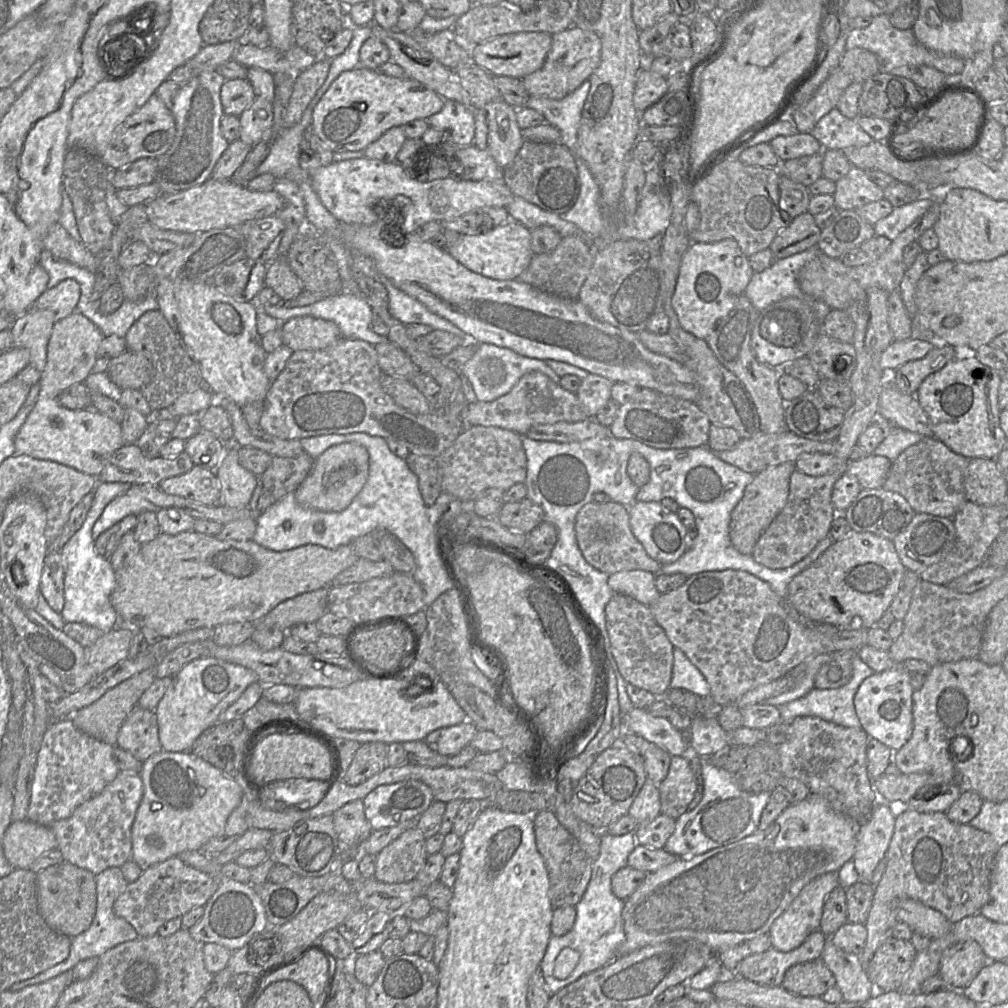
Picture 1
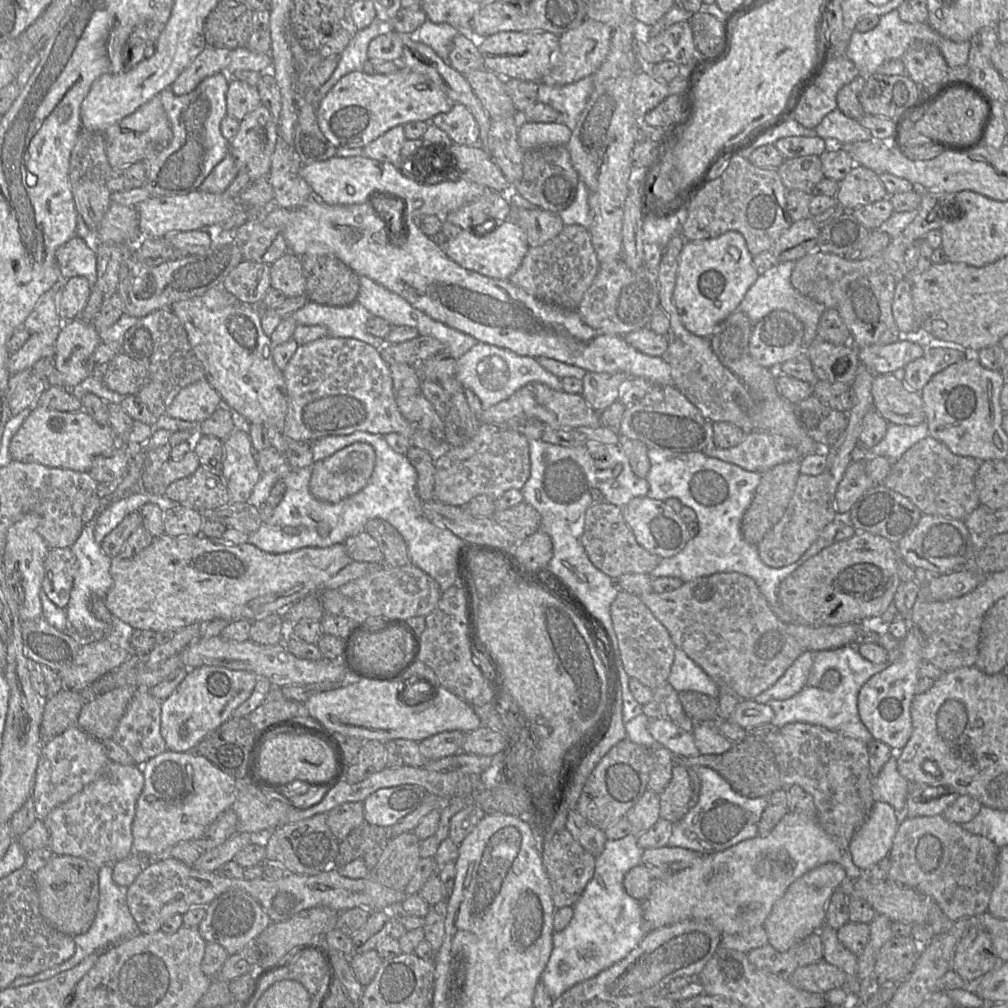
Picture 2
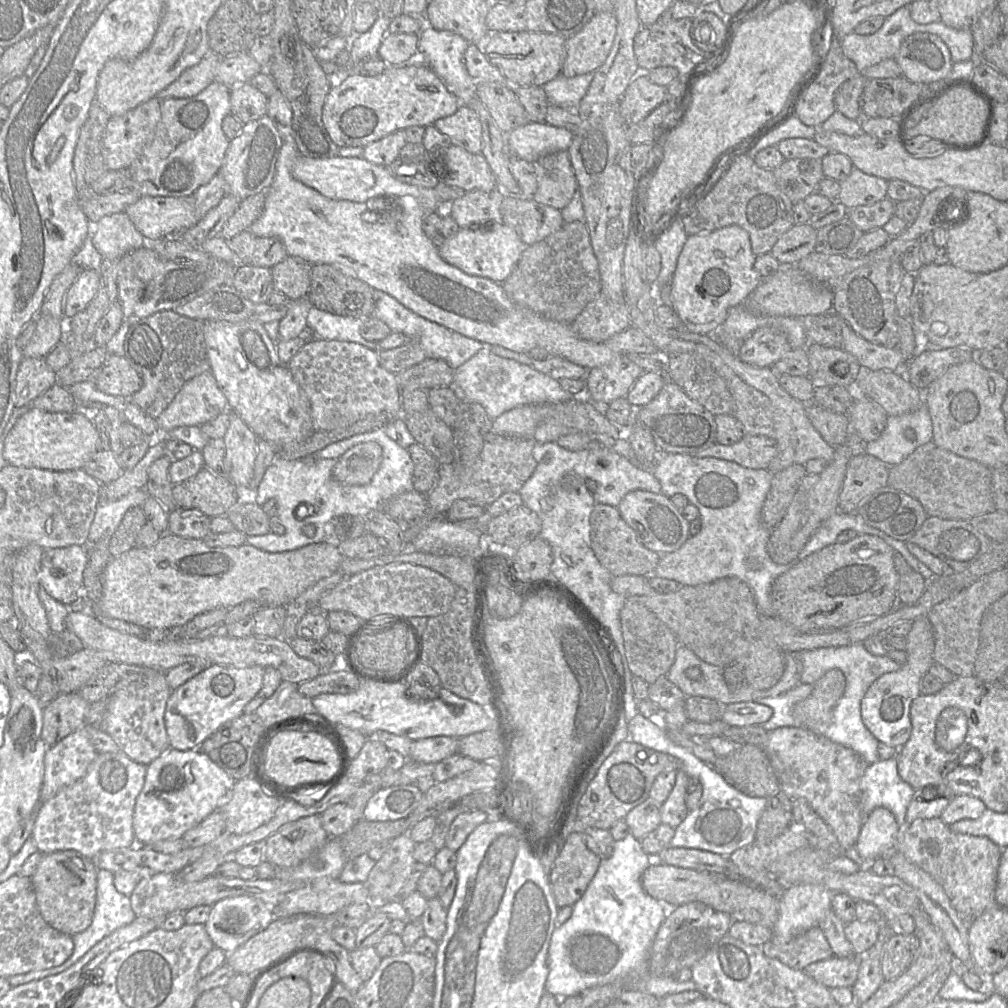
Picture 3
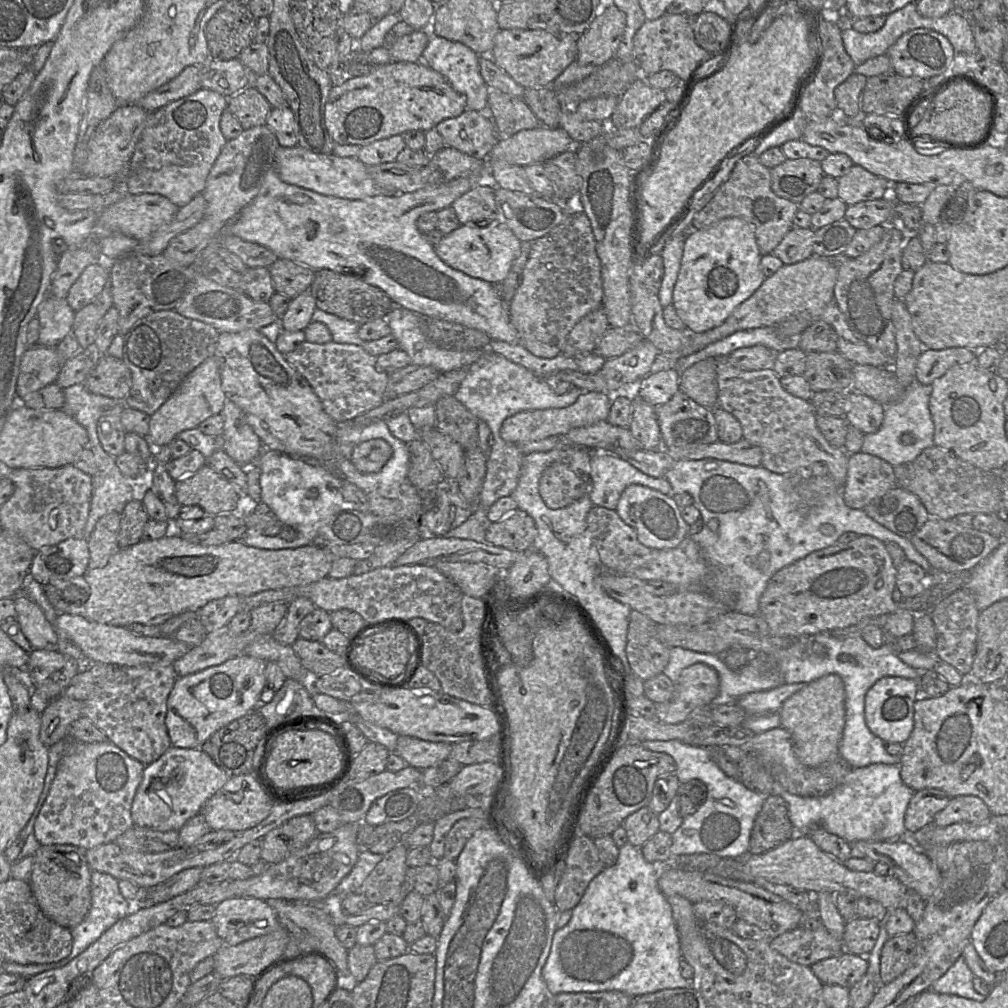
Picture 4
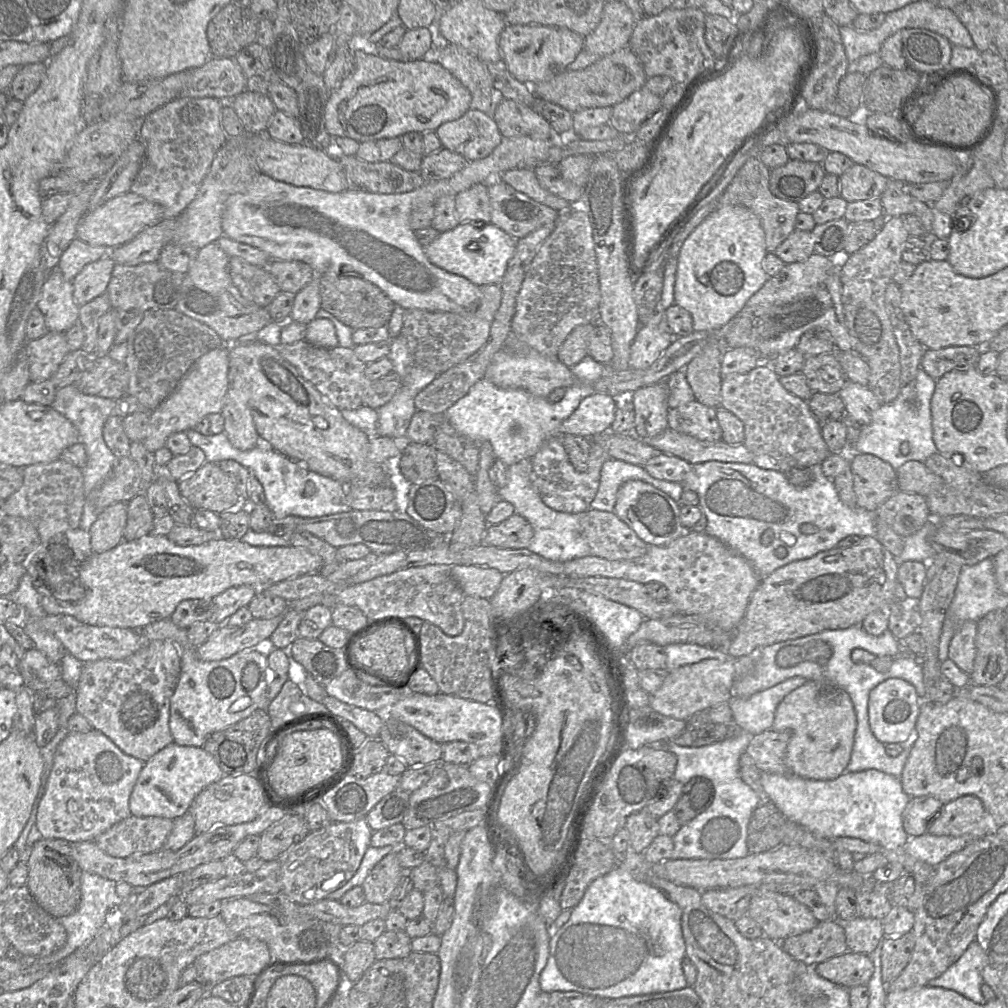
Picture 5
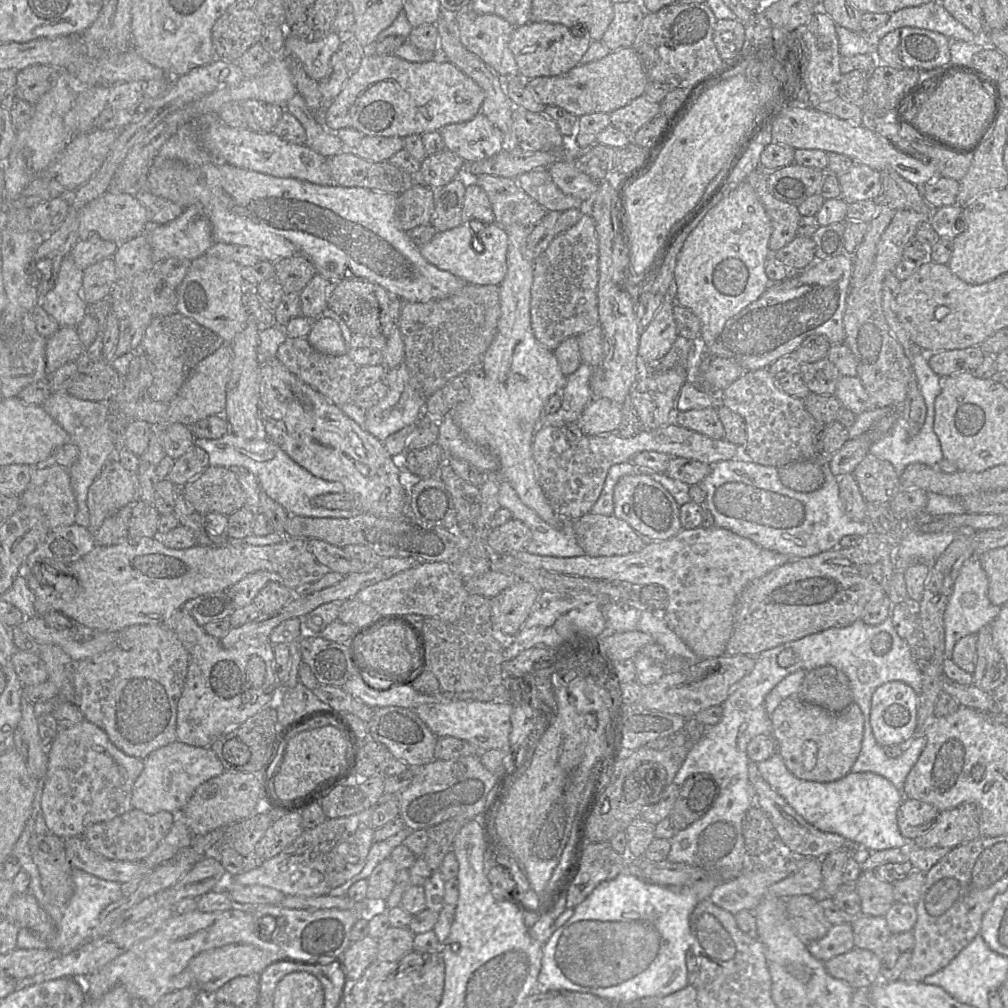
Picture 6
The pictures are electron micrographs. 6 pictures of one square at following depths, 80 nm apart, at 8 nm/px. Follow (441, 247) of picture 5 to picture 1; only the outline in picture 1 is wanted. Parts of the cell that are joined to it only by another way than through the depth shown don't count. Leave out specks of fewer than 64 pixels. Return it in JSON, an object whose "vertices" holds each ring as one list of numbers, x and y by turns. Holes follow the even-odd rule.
{"vertices":[[511,219,484,233,461,235,447,251,469,270,496,280,515,280,528,267,534,255,530,230]]}

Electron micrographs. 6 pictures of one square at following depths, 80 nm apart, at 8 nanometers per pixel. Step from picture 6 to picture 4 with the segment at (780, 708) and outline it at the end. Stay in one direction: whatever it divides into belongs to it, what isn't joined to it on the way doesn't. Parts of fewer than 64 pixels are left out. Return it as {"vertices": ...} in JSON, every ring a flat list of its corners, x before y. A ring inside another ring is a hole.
{"vertices":[[828,674,806,684,787,698,780,710,782,728,792,736,793,751,804,765,816,767,838,755,845,726,845,687,837,674]]}

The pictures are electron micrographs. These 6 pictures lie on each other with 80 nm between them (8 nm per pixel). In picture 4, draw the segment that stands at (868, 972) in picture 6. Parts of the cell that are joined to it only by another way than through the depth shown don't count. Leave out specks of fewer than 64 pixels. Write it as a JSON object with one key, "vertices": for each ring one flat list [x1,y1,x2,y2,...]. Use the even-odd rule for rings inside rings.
{"vertices":[[844,950,837,956,811,965,810,968,823,984,851,988,867,973,868,966,865,956,854,955]]}

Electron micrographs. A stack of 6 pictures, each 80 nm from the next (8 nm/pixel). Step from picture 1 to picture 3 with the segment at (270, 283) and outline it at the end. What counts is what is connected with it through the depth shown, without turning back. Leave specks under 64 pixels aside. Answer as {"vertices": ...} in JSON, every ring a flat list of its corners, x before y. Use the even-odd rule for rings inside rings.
{"vertices":[[287,256,271,268,274,291,281,292,291,301,307,296,310,288,312,265]]}

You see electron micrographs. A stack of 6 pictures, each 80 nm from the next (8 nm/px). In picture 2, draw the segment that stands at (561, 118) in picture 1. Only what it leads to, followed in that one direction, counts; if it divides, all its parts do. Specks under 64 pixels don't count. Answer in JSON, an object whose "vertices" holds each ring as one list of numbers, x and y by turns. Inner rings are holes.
{"vertices":[[590,75,563,86,539,83,537,99,563,114,563,124,573,130,592,91,593,75]]}

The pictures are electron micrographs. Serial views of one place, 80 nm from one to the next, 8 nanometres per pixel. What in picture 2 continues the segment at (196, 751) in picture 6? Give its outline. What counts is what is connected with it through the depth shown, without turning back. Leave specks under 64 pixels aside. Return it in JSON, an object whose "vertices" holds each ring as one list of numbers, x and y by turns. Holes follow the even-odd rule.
{"vertices":[[165,751,142,766,144,787,136,801,132,822,133,853,140,856,143,868,151,860,166,856,168,850,181,841,198,839,225,810,231,808,238,793,238,782,207,758,191,752]]}

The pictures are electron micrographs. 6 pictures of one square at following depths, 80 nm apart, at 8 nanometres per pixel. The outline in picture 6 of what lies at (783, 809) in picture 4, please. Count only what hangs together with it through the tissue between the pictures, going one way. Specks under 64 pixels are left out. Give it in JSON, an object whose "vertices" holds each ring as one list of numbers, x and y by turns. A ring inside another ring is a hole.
{"vertices":[[758,805,746,811,742,834,747,855,758,855,778,846,778,833,766,812]]}

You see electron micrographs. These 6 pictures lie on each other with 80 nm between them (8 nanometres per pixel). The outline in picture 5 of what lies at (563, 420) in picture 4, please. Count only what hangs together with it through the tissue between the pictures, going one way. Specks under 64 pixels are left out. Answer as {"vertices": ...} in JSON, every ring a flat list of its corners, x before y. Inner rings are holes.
{"vertices":[[594,392,584,398,577,409,562,422,558,435,572,434,592,438,610,431,615,418,617,398]]}

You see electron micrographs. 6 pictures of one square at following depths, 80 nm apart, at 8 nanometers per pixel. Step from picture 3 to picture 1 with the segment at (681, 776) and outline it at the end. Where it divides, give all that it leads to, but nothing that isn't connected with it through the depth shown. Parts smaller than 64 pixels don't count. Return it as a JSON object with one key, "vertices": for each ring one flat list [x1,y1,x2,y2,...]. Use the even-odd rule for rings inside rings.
{"vertices":[[671,756,667,776,658,788,662,814,677,819,688,811,696,793,696,781,686,756]]}

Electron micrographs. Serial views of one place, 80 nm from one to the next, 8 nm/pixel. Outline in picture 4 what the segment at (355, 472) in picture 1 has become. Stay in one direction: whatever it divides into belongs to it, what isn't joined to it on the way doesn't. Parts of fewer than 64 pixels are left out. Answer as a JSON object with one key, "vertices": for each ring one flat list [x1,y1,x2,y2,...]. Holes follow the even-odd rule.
{"vertices":[[370,439,356,445,349,460,356,469,363,473,378,472,391,458,392,447,383,439]]}

